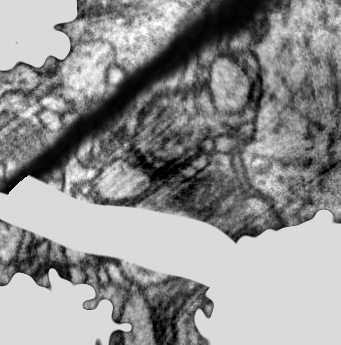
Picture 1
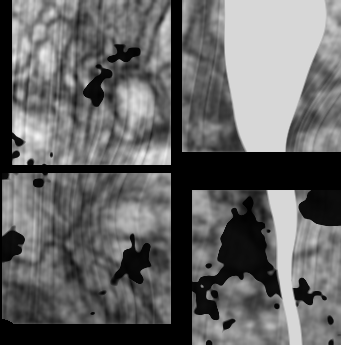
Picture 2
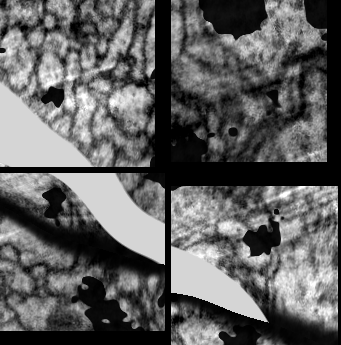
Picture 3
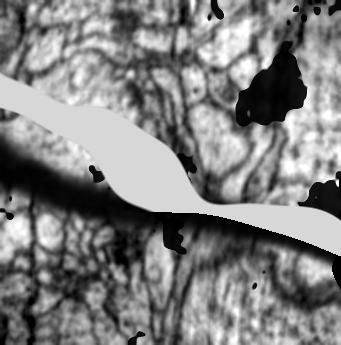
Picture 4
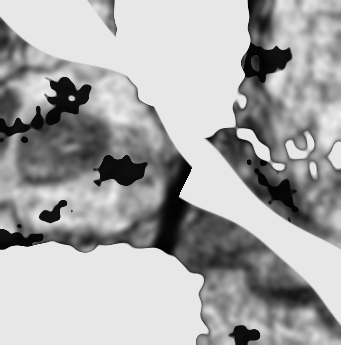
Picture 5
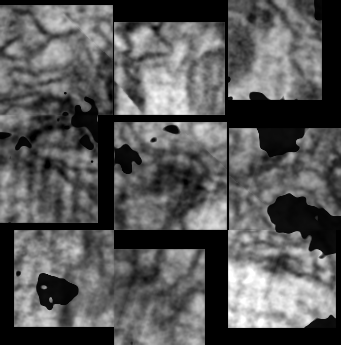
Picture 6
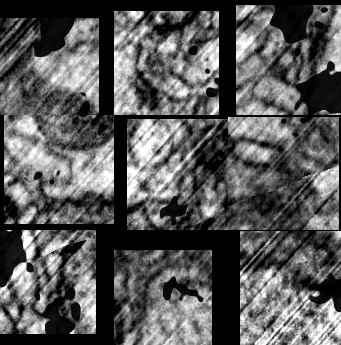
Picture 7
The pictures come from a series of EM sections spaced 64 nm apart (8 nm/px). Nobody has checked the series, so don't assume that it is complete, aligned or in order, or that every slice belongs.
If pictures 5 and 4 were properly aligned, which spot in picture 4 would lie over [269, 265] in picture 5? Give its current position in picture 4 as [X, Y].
[294, 257]

